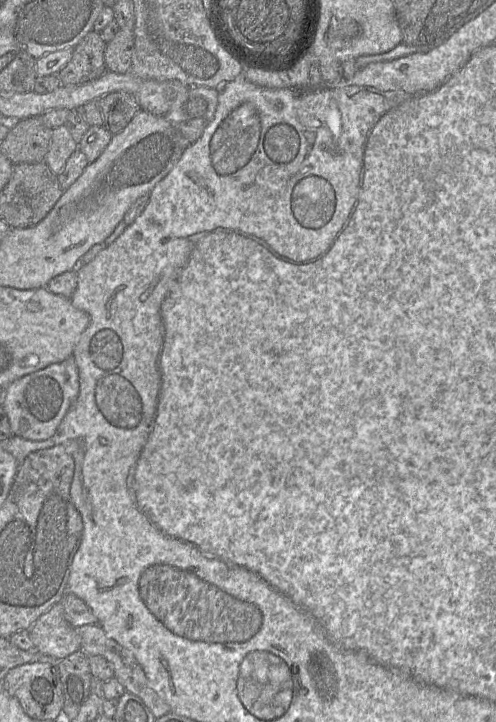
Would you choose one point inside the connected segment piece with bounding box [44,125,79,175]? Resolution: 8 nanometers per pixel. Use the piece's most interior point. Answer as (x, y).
(62, 146)

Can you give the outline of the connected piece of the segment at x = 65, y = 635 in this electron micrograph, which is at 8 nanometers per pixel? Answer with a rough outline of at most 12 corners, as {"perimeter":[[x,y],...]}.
{"perimeter":[[56,603],[31,626],[35,649],[56,660],[81,650]]}

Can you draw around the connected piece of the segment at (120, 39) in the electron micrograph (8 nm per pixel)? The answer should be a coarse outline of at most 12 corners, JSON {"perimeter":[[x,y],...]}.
{"perimeter":[[119,29],[106,43],[107,70],[129,73],[134,33]]}

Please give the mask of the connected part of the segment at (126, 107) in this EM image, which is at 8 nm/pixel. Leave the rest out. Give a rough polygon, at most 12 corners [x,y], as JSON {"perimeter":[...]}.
{"perimeter":[[135,96],[98,99],[104,126],[115,135],[141,110]]}

